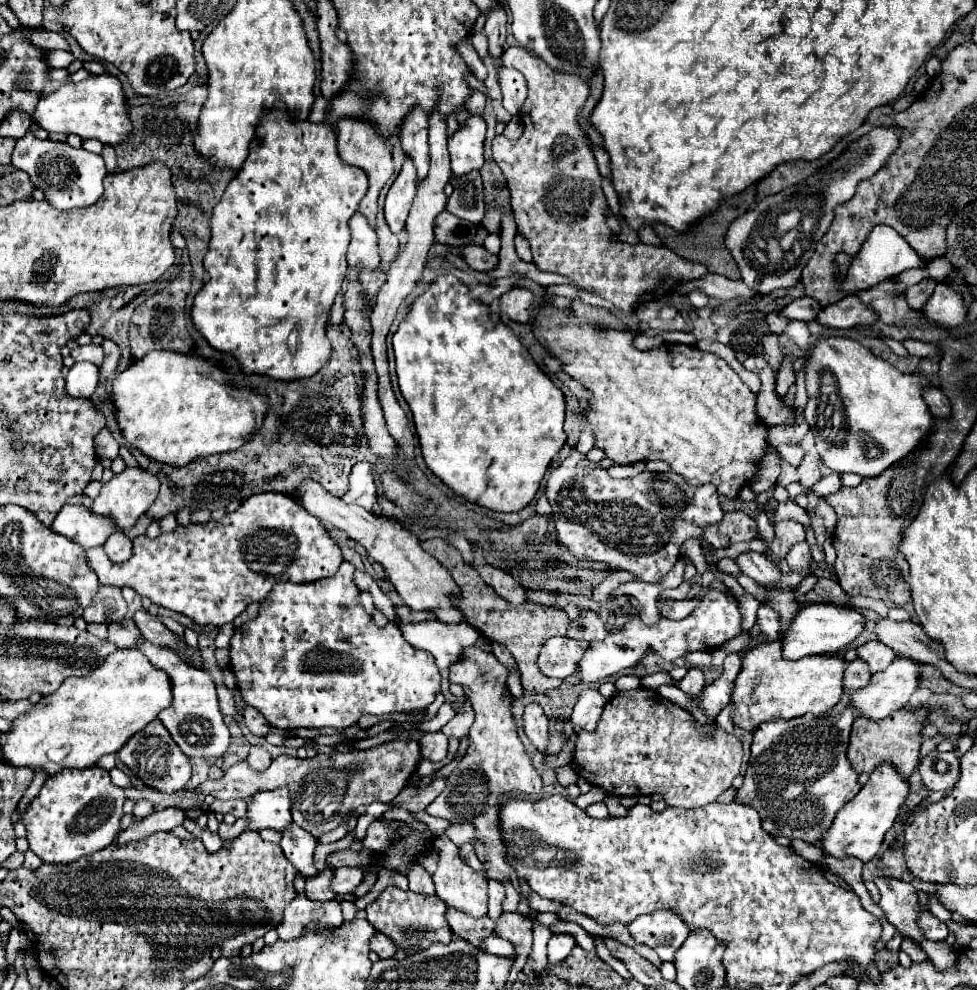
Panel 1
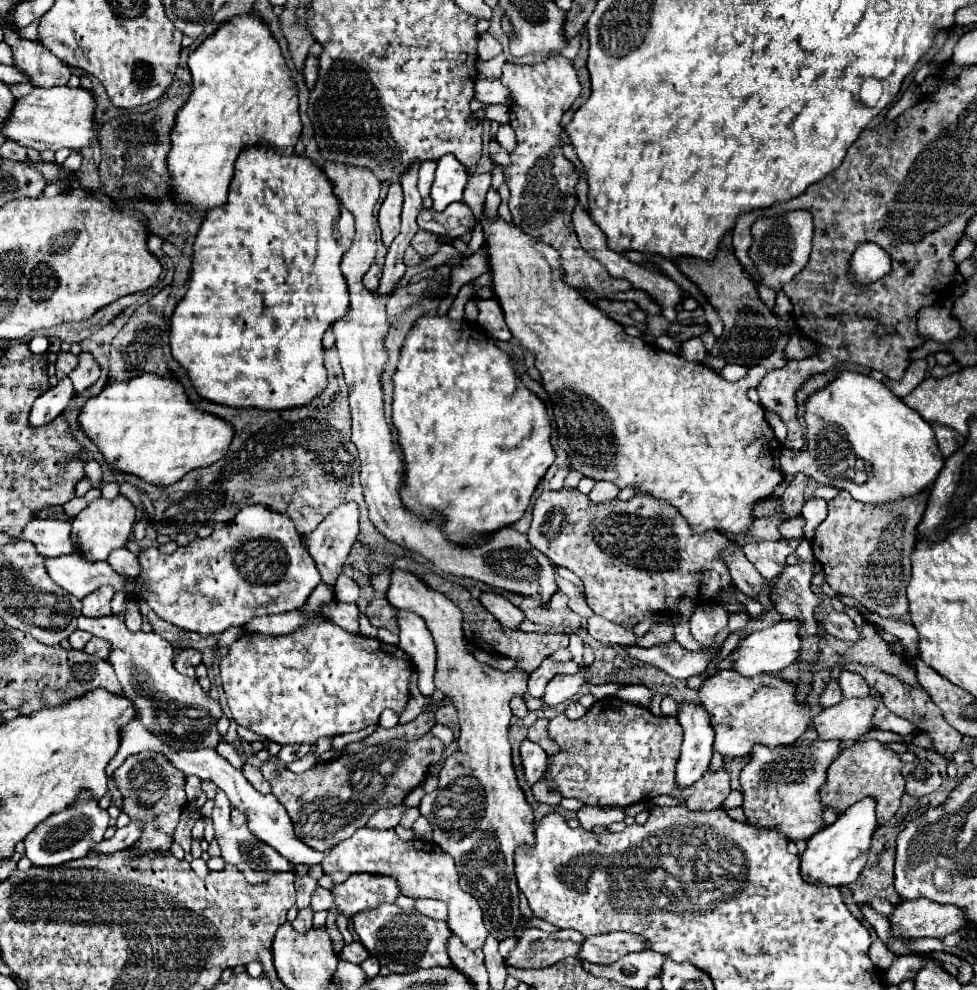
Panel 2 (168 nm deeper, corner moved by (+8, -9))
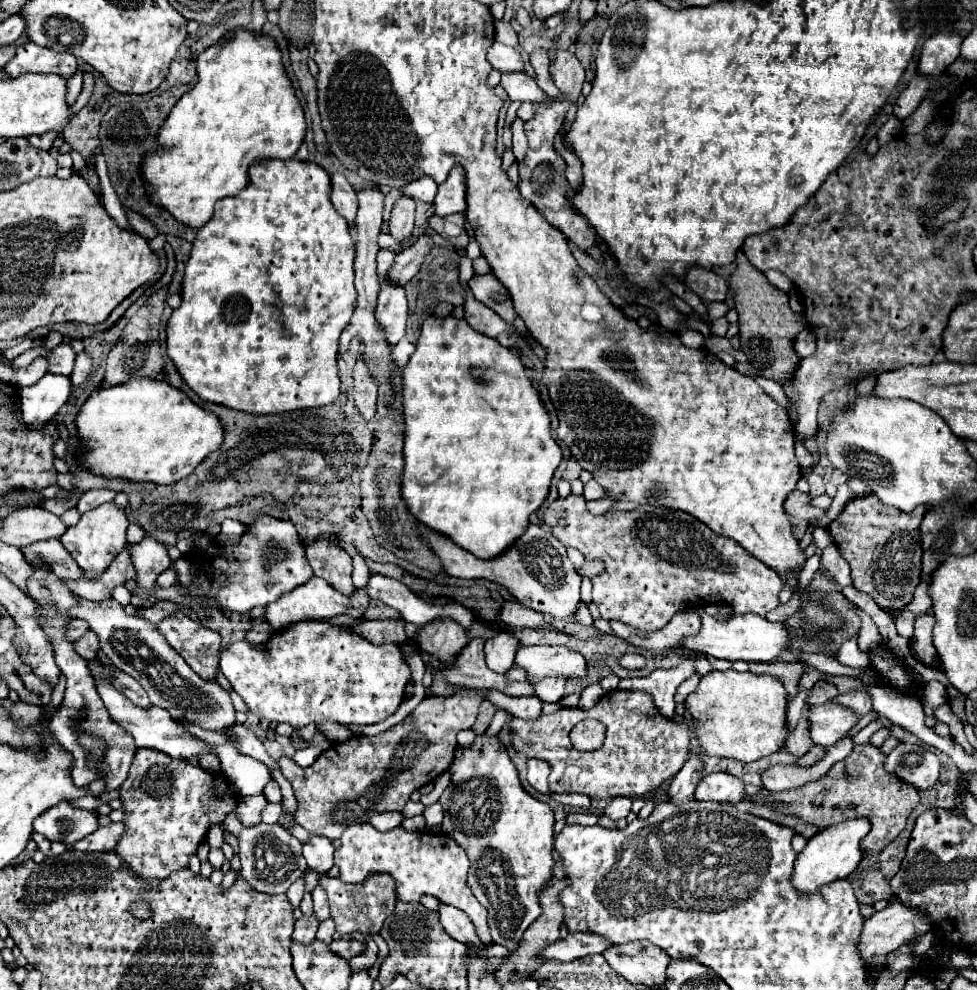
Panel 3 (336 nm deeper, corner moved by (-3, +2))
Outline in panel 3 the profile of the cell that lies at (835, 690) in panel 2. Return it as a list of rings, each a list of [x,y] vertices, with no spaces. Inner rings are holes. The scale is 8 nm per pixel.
[[[818,681],[812,687],[812,695],[808,697],[808,703],[810,705],[822,705],[822,703],[832,701],[838,695],[840,695],[840,691],[838,691],[838,687],[834,683],[830,683],[830,681]]]

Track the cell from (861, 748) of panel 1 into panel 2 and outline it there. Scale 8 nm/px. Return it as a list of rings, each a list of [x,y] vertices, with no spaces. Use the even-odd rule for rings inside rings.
[[[875,740],[855,742],[853,746],[843,748],[839,758],[833,760],[827,768],[827,782],[825,786],[821,786],[821,804],[835,810],[837,814],[843,814],[849,806],[869,796],[877,802],[877,824],[883,826],[895,816],[905,792],[901,766],[903,762],[899,760],[899,754],[885,748],[885,744]]]

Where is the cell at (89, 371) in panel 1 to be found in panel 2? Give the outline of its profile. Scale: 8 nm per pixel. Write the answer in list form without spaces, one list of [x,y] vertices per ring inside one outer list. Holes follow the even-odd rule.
[[[69,378],[59,380],[53,388],[43,392],[33,402],[33,408],[29,412],[29,426],[37,428],[37,426],[43,426],[43,424],[49,424],[53,418],[57,418],[65,410],[65,406],[69,404],[69,400],[73,396],[75,396],[73,384],[69,384]]]

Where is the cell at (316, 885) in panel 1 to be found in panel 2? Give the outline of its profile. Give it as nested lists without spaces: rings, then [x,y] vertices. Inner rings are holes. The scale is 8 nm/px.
[[[309,908],[301,910],[301,912],[297,914],[295,922],[293,922],[293,928],[295,928],[295,932],[299,932],[299,934],[305,934],[305,932],[311,928],[311,920],[313,920],[313,912],[311,912]]]

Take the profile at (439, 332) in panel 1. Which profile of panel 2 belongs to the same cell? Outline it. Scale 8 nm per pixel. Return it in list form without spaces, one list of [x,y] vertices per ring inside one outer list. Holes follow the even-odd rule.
[[[421,316],[417,320],[417,324],[411,328],[411,332],[405,338],[403,350],[401,350],[401,358],[397,364],[397,372],[393,374],[393,384],[395,384],[395,392],[393,392],[393,424],[397,428],[397,440],[403,448],[403,456],[405,456],[405,480],[401,486],[401,500],[405,504],[407,510],[411,510],[413,514],[421,516],[423,520],[429,520],[429,514],[441,514],[445,518],[445,524],[441,526],[445,538],[449,538],[449,542],[457,542],[457,544],[469,544],[475,536],[485,538],[491,536],[493,532],[511,526],[513,522],[517,522],[529,502],[531,496],[539,484],[539,480],[545,476],[547,468],[553,464],[555,460],[555,452],[551,448],[551,426],[549,426],[549,418],[547,418],[547,408],[545,404],[529,390],[525,400],[507,400],[513,396],[515,388],[517,388],[517,376],[515,370],[511,368],[511,360],[505,352],[501,352],[487,334],[483,334],[479,328],[469,328],[465,322],[451,322],[447,316]]]

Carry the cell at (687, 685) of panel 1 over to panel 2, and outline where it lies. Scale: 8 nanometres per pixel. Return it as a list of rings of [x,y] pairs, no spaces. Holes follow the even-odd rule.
[[[685,702],[677,720],[683,726],[685,738],[681,746],[681,758],[677,762],[677,786],[689,788],[705,774],[711,754],[713,754],[713,728],[709,726],[709,716],[699,704]]]

